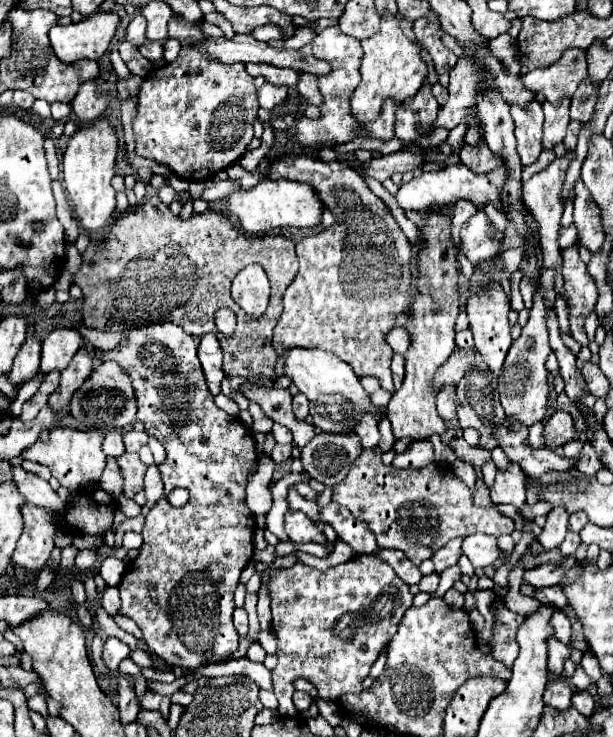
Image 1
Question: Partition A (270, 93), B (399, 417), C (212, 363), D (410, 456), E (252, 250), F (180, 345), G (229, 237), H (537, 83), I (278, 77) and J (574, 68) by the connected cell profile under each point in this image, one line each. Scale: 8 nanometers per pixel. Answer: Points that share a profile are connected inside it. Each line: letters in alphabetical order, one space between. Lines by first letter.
A
B
C
D
E G
F
H J
I

